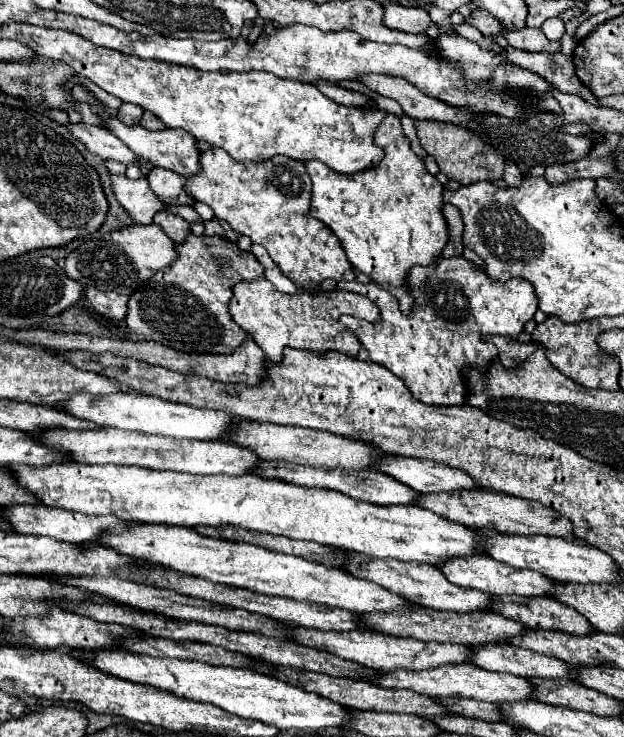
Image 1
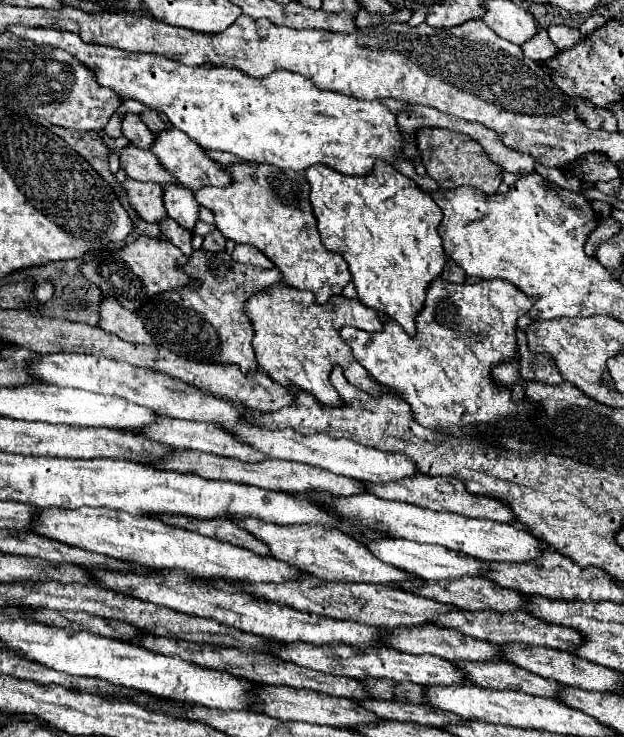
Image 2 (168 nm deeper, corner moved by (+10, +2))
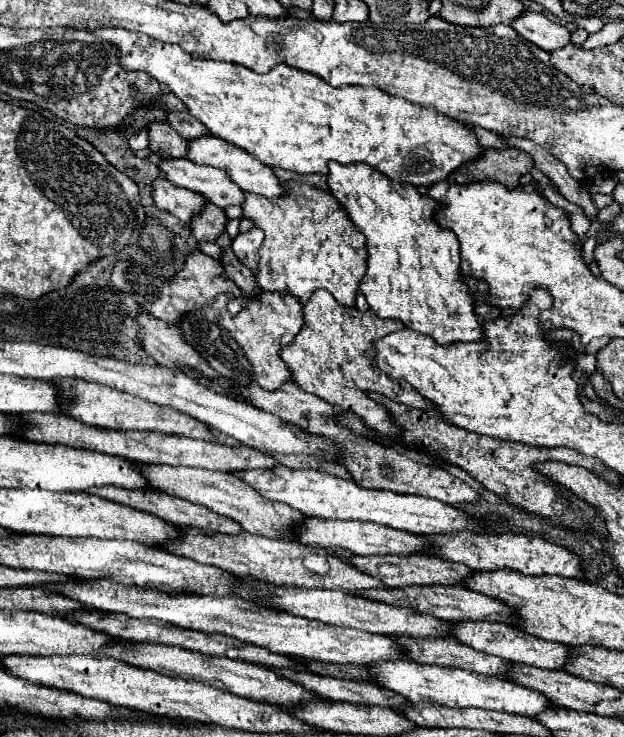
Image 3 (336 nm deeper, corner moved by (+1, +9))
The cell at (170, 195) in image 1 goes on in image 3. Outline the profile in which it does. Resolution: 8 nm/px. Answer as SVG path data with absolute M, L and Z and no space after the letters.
M210 203L210 209L206 209L206 213L202 213L202 217L198 217L198 221L194 221L192 233L198 241L216 241L218 235L222 235L226 231L226 213L218 207L214 207L214 203Z

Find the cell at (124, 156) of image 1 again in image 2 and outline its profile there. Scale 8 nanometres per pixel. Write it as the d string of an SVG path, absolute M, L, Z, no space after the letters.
M129 144L125 148L119 148L117 154L127 178L141 180L141 182L157 182L157 184L173 182L173 176L169 176L169 172L165 172L165 168L157 164L157 158L153 156L153 152L141 150Z

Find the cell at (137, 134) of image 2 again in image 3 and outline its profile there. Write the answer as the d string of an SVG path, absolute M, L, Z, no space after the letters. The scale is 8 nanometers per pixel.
M152 123L150 149L164 159L182 159L188 153L188 141L182 139L170 123Z

